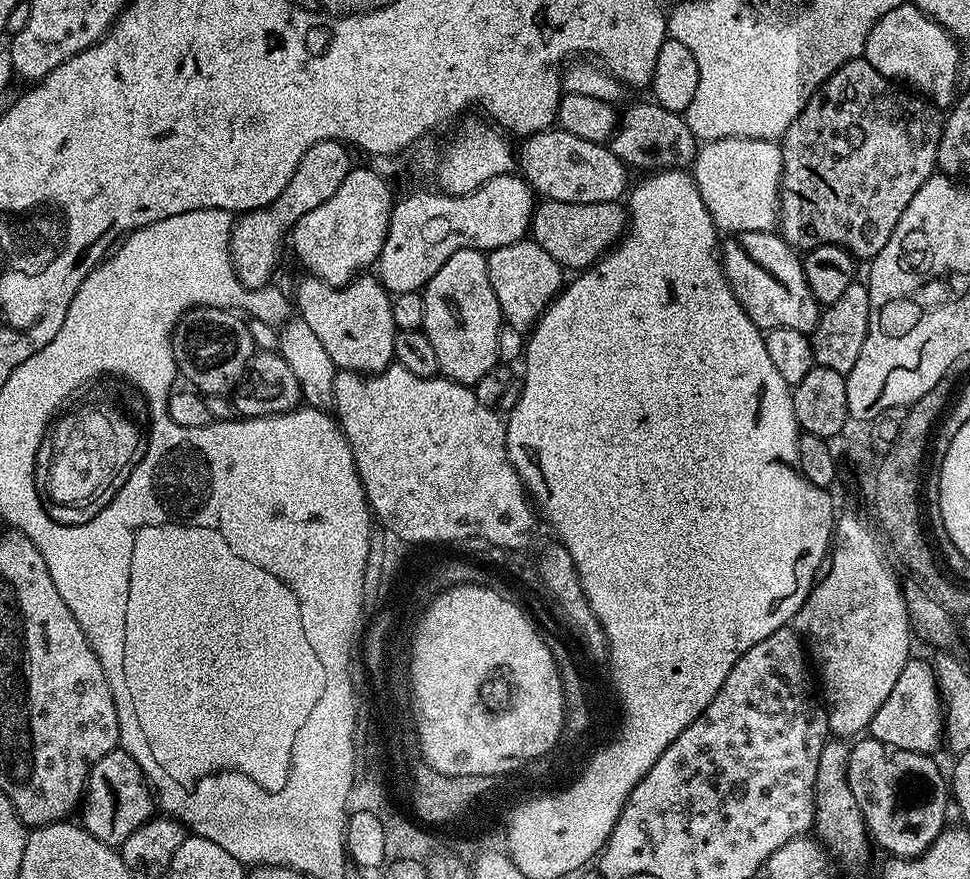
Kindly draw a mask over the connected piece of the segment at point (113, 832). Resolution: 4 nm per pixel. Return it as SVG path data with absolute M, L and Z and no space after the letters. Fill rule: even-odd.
M117 746L106 758L98 758L98 762L88 775L88 787L84 790L82 826L98 842L109 844L111 848L119 849L121 844L134 834L143 824L154 816L154 793L144 772L130 758L130 754Z

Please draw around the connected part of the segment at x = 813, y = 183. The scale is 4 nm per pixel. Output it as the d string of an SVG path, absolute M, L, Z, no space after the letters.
M863 58L851 60L843 64L830 78L821 84L820 89L815 92L806 102L802 114L790 122L786 134L779 141L780 153L782 154L782 174L780 175L780 215L778 217L778 232L784 237L787 244L797 250L817 248L819 244L833 244L839 248L845 248L857 261L868 262L872 257L878 255L882 246L890 242L890 234L894 234L894 226L902 218L906 206L910 206L910 198L918 194L918 190L937 171L936 147L942 138L945 117L941 109L931 102L925 102L919 95L897 86L893 81L887 80L870 62Z

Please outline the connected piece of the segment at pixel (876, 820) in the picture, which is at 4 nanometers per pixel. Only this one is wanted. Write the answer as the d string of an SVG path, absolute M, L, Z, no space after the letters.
M871 736L857 739L846 756L845 776L869 837L897 859L916 859L946 826L948 782L927 753L892 747Z

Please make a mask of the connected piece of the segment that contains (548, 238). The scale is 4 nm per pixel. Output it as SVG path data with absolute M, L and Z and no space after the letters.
M541 199L532 211L530 239L542 246L542 250L546 250L546 254L550 254L561 269L583 270L609 251L625 231L626 212L619 203L563 204L557 200Z

